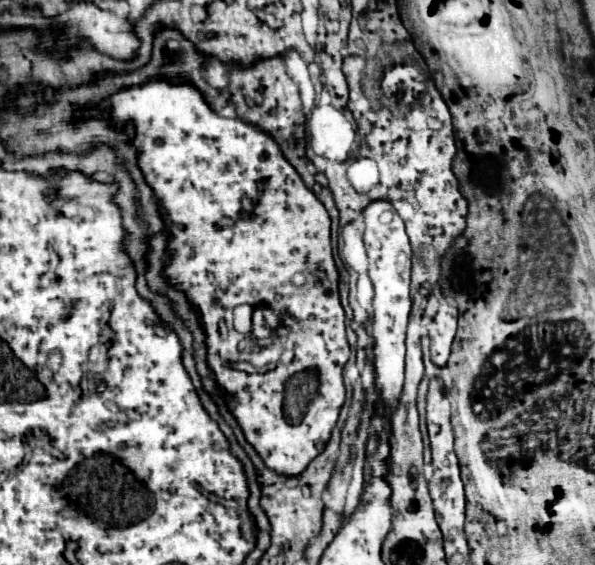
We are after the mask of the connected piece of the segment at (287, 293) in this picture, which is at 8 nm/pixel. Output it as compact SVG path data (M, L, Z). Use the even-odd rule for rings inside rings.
M162 75L160 79L150 79L142 85L124 87L102 103L74 107L70 115L72 123L88 119L110 121L114 129L134 125L132 145L136 147L138 167L160 203L164 233L168 237L166 247L170 261L164 267L164 277L176 291L184 293L196 309L206 341L214 341L214 337L218 337L222 321L230 329L230 309L236 305L266 301L278 313L288 315L286 329L280 339L286 349L294 351L292 363L274 365L274 369L266 369L264 375L252 375L246 371L238 373L234 367L218 369L218 377L214 379L218 387L230 395L226 397L230 413L240 423L246 441L264 459L264 465L278 475L300 475L326 447L346 397L342 369L350 357L350 347L344 329L344 309L338 297L338 269L332 257L328 211L304 185L286 157L282 157L282 151L270 133L262 133L258 125L250 125L240 117L226 119L216 115L204 93L192 83L172 83ZM222 217L228 217L234 223L220 225ZM296 271L302 271L308 277L308 283L298 291L290 285L290 277Z

